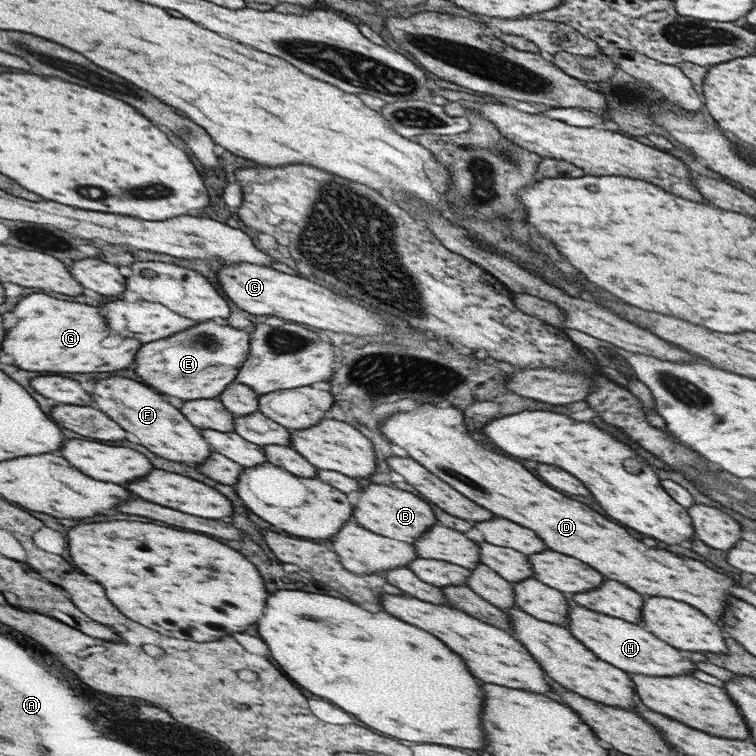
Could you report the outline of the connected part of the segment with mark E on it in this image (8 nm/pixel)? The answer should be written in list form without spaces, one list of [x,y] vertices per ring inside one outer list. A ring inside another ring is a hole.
[[[204,321],[172,338],[144,344],[140,358],[136,358],[136,374],[160,394],[176,396],[180,400],[216,398],[236,378],[240,366],[247,360],[250,333],[232,326],[220,326]]]

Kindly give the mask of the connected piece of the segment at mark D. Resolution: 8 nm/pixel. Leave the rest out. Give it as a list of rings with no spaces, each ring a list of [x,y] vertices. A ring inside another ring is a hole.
[[[420,404],[412,411],[398,411],[381,424],[381,435],[391,441],[398,452],[413,458],[492,514],[534,530],[548,548],[586,562],[606,578],[622,582],[638,594],[688,602],[714,622],[720,622],[730,598],[728,576],[714,572],[702,562],[644,546],[640,540],[634,540],[626,528],[602,518],[582,502],[570,500],[538,482],[538,478],[522,468],[522,464],[488,450],[486,444],[474,440],[466,430],[460,409],[433,404]]]

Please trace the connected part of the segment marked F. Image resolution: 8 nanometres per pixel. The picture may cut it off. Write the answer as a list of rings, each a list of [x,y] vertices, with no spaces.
[[[112,376],[98,380],[94,384],[94,390],[90,392],[94,406],[100,406],[108,418],[114,422],[120,422],[124,430],[132,432],[142,446],[146,446],[150,452],[174,460],[174,462],[188,462],[188,464],[200,464],[210,456],[210,446],[206,440],[200,436],[200,430],[192,426],[178,408],[170,406],[168,402],[162,400],[160,394],[152,392],[148,386],[138,384],[136,380],[122,378],[122,376]]]

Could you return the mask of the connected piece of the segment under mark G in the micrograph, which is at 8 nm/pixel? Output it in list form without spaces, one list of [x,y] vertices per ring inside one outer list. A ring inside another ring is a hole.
[[[42,292],[22,298],[14,314],[18,318],[16,326],[10,328],[8,338],[4,338],[4,352],[14,358],[14,364],[22,370],[32,372],[112,372],[130,366],[136,358],[140,342],[134,338],[124,338],[122,344],[106,348],[102,340],[110,336],[104,316],[98,308],[88,304],[66,302],[50,298]]]

